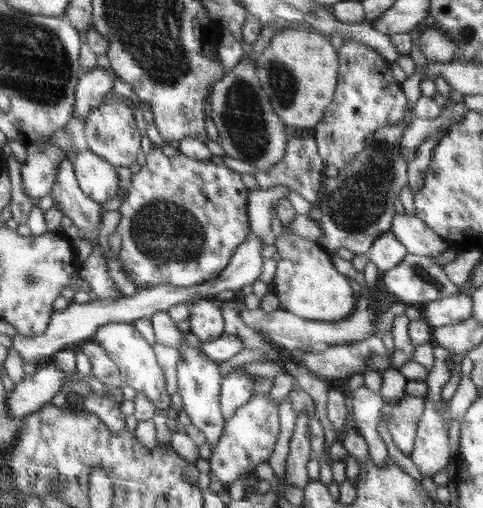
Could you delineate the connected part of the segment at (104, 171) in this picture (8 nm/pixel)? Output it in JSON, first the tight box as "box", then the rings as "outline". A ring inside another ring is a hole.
{"box":[72,150,118,205],"outline":[[[84,150],[73,157],[72,166],[80,190],[90,199],[102,205],[116,196],[118,173],[108,160]]]}

